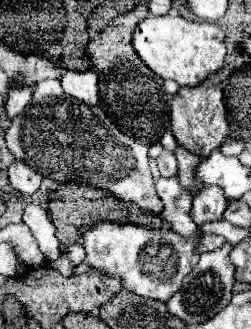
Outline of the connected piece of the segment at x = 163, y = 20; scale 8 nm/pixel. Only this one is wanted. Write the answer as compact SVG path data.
M148 16L134 32L134 50L152 72L180 86L198 86L210 74L224 68L224 30L210 22L192 22L182 16Z

